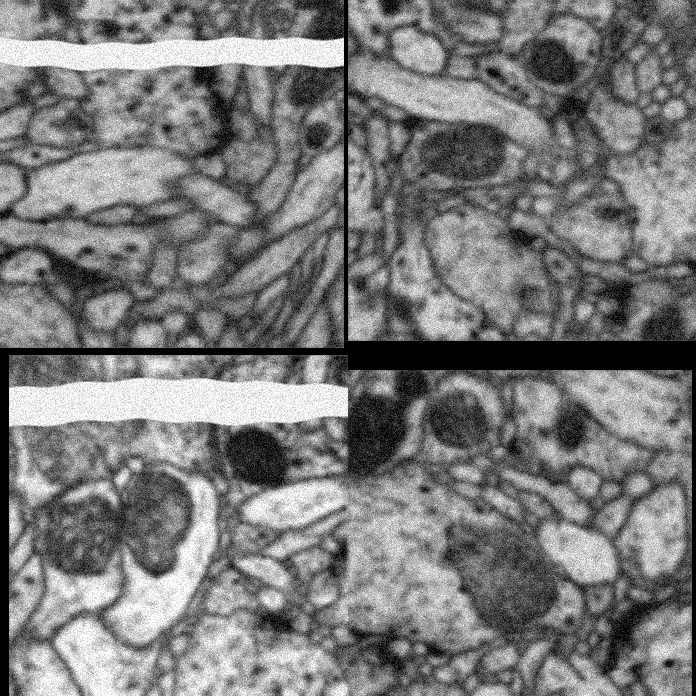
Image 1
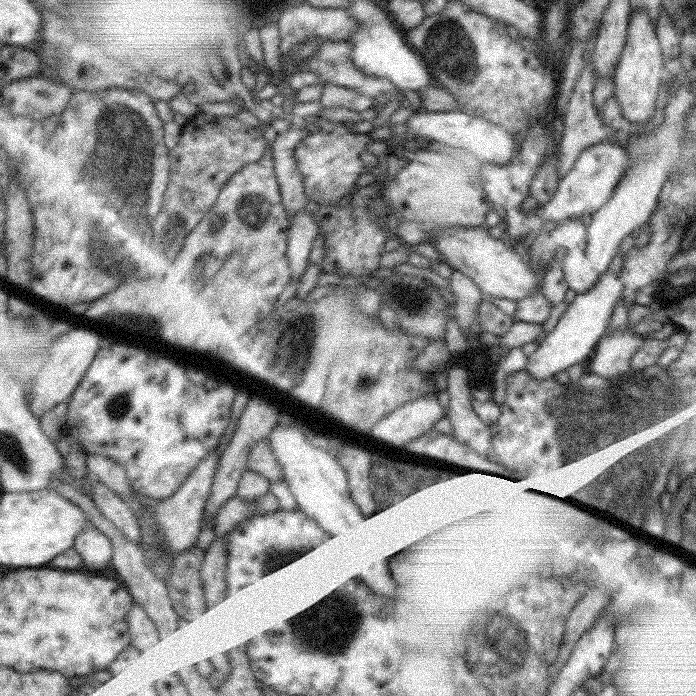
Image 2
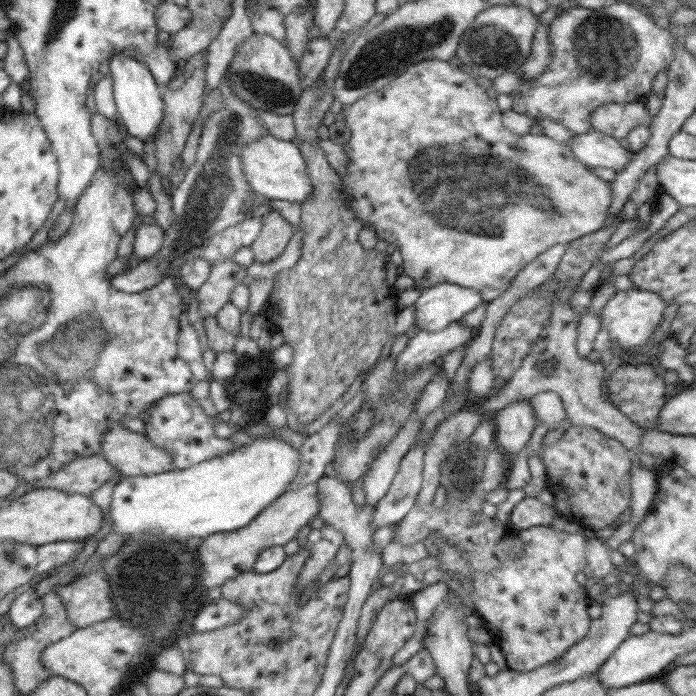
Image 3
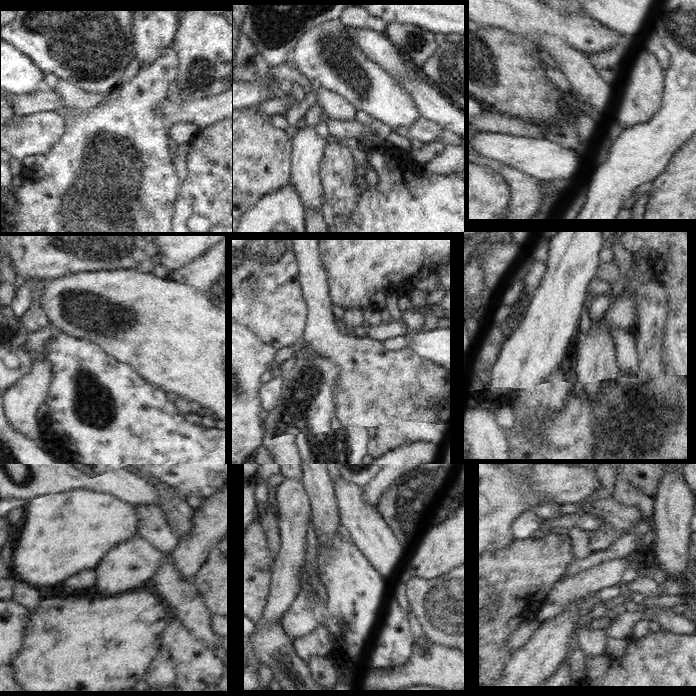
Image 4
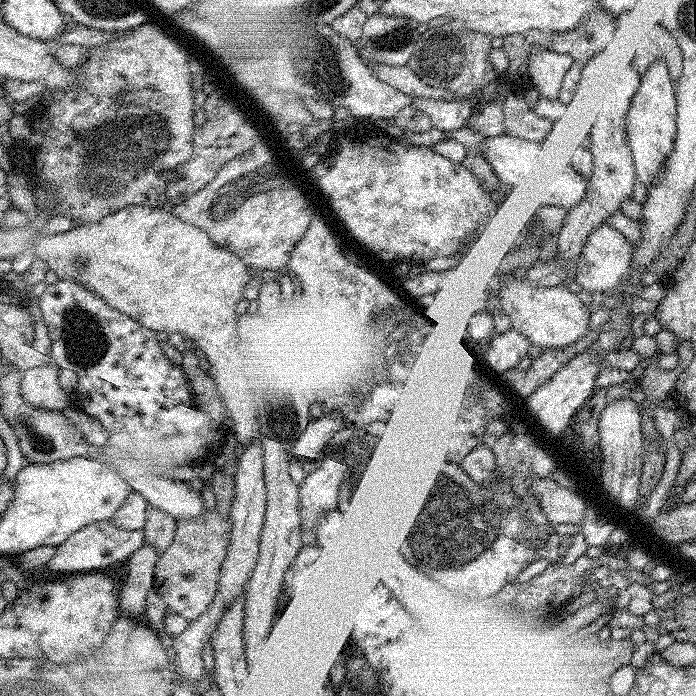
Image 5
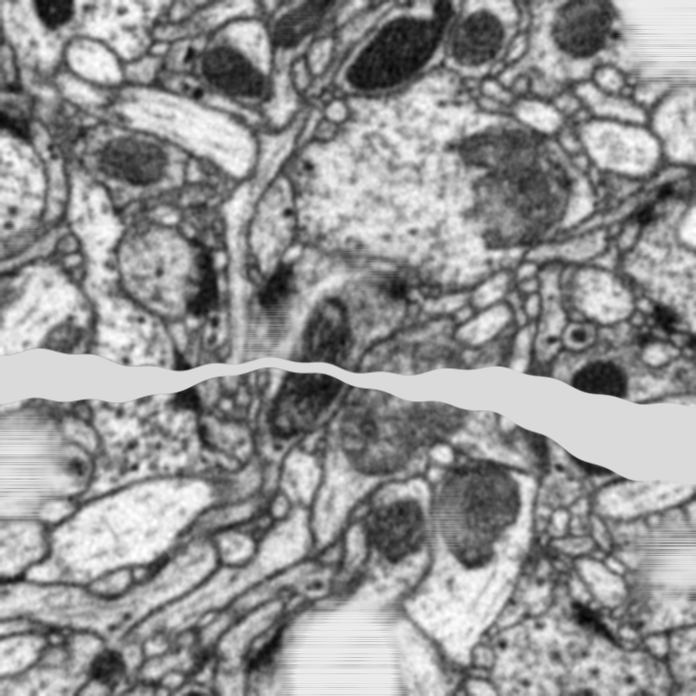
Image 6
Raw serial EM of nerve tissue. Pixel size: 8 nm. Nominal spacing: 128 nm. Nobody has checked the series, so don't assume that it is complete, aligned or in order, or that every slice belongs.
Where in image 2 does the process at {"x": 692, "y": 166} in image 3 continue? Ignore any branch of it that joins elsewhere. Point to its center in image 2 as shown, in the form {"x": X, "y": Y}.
{"x": 487, "y": 142}

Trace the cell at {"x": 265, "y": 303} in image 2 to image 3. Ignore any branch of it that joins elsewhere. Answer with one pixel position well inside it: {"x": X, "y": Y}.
{"x": 271, "y": 244}

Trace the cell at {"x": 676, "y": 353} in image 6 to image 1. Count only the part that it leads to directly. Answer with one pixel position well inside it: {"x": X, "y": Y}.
{"x": 315, "y": 370}

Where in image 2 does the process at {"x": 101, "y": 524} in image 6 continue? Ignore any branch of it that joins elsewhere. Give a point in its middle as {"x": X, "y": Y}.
{"x": 33, "y": 526}

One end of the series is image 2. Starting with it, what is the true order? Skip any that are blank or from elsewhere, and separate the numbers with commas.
2, 4, 5, 1, 6, 3

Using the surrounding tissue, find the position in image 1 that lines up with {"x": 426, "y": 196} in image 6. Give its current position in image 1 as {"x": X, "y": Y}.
{"x": 419, "y": 569}

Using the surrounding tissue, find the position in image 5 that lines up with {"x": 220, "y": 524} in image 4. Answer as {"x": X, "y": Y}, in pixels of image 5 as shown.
{"x": 188, "y": 510}

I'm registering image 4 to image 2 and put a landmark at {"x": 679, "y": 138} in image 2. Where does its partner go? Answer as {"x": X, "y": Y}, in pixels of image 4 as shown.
{"x": 688, "y": 128}

